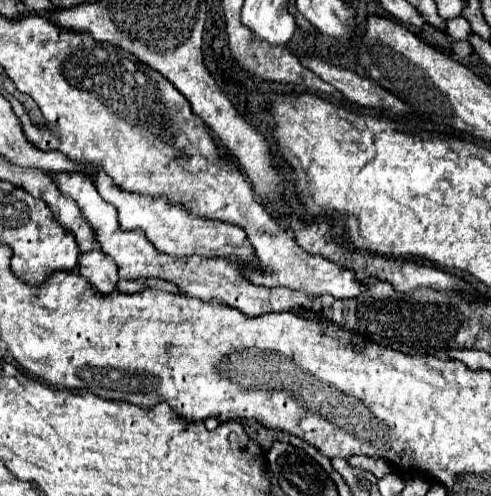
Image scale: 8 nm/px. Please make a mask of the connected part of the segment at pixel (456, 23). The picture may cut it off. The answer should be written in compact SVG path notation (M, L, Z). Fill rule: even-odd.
M452 18L448 20L446 24L446 34L452 38L452 40L466 40L468 34L470 34L470 24L464 20L464 18Z

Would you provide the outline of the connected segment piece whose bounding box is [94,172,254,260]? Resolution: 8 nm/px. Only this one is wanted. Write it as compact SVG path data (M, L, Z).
M98 172L94 176L94 184L98 188L98 194L106 202L116 206L122 230L142 230L146 238L154 244L154 248L162 254L168 254L172 258L188 258L188 256L218 258L218 256L234 254L242 260L254 260L254 248L246 232L234 224L192 216L182 206L170 206L164 198L150 198L142 194L122 192L118 186L112 184L112 178L106 176L104 172Z

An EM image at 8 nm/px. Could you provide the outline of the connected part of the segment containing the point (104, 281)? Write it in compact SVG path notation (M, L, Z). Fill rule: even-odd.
M98 248L80 254L78 272L102 294L110 294L116 288L118 268L114 260L104 256L104 252Z

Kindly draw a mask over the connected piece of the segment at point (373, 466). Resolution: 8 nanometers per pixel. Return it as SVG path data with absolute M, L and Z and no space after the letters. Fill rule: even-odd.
M352 456L348 458L352 466L358 466L362 470L370 470L376 478L384 478L386 474L392 474L392 464L382 458L368 458L368 456Z

